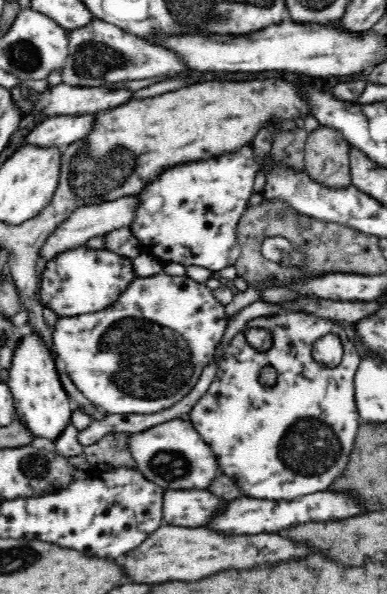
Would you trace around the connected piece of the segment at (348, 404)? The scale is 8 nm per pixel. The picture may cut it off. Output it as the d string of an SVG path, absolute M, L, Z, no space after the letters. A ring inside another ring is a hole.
M306 311L260 316L250 320L247 326L267 330L271 336L271 347L258 351L244 333L236 334L218 363L209 389L192 408L190 421L200 437L210 445L210 450L214 451L222 470L232 476L248 496L292 500L296 496L326 490L346 470L354 448L360 426L354 378L364 356L358 355L356 345L344 327ZM326 334L337 336L343 346L340 364L332 368L317 363L312 354L314 342ZM264 365L278 370L278 382L274 388L264 388L258 382L258 373Z

